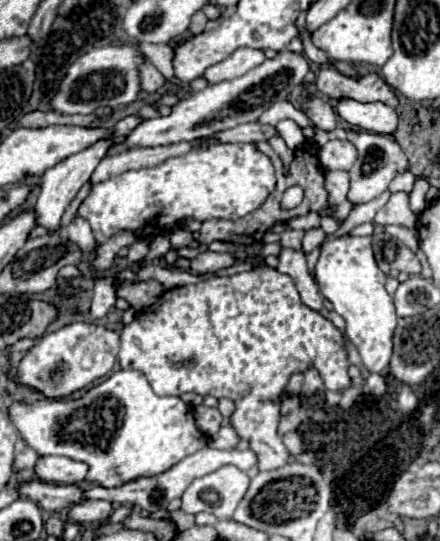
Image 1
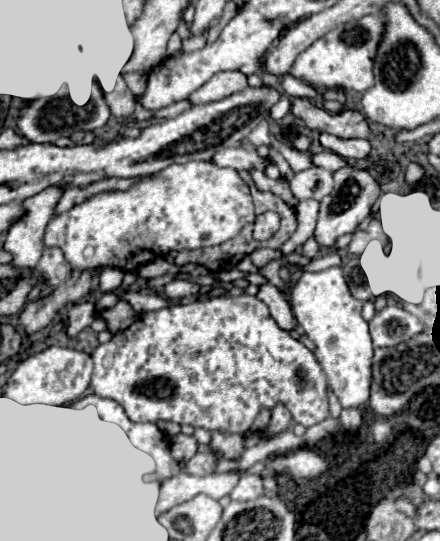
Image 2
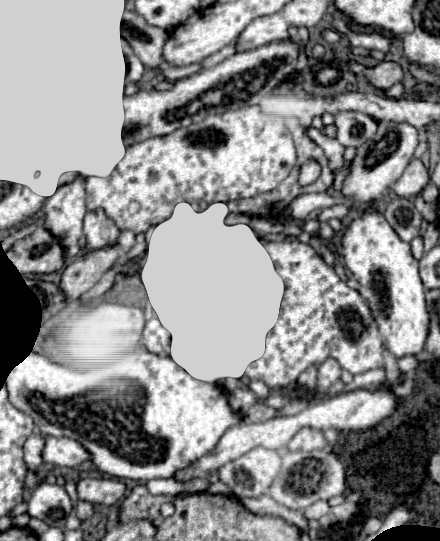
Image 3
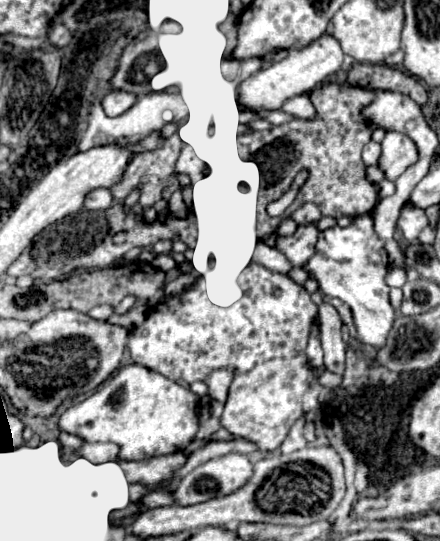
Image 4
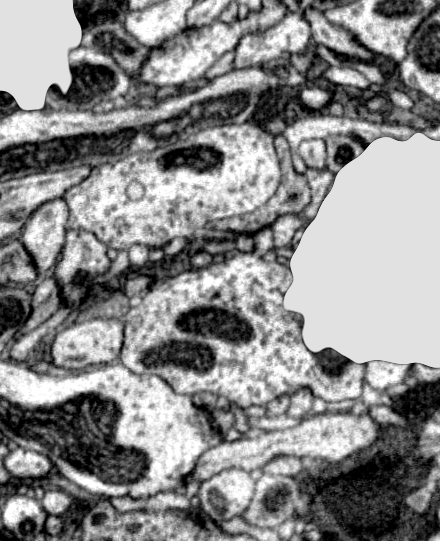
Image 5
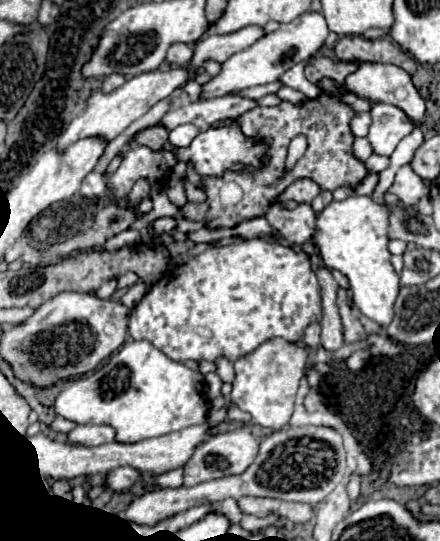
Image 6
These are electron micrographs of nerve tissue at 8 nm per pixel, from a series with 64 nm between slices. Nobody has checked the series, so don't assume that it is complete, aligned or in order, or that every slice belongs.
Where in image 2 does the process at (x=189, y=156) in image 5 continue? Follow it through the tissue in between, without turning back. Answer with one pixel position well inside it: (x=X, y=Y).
(x=193, y=205)

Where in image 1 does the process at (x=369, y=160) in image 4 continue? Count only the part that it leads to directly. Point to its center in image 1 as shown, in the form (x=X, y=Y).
(x=336, y=155)

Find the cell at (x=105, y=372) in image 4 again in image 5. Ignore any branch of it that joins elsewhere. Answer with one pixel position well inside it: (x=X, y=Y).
(x=87, y=342)

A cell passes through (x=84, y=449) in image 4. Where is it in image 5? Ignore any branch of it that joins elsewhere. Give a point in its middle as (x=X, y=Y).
(x=25, y=464)

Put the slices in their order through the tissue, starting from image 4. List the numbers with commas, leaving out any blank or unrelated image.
4, 6, 1, 2, 3, 5

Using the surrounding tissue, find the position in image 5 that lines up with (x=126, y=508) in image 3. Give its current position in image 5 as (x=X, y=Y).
(x=95, y=523)

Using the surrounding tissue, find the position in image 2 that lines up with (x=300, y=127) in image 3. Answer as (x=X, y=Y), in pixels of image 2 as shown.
(x=260, y=179)

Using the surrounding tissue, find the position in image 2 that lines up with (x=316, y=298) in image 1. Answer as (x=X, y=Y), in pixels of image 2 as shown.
(x=289, y=327)

